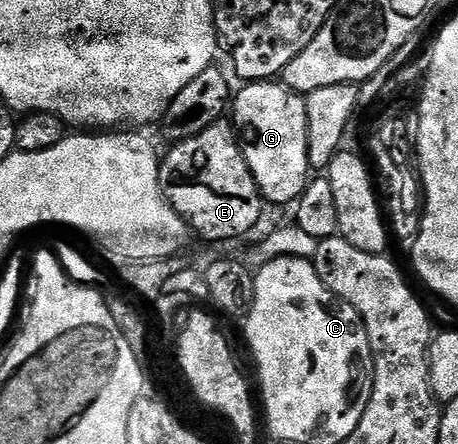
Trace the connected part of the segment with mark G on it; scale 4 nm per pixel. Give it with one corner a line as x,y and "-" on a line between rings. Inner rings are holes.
249,81
242,87
245,88
236,92
231,103
231,122
262,200
289,203
300,199
311,178
305,96
280,81

